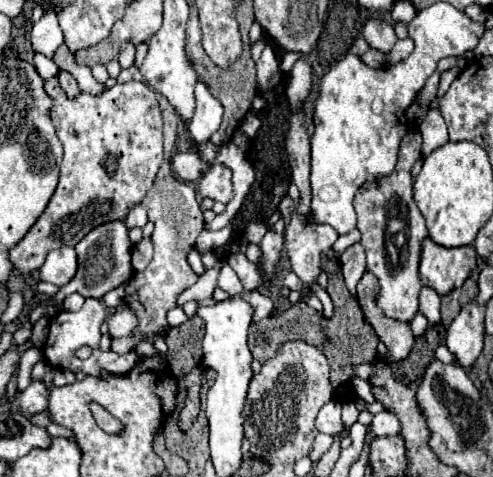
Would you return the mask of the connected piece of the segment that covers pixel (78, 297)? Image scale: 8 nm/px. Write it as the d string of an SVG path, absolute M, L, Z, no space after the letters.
M70 294L70 296L66 296L64 302L62 302L62 310L76 312L76 310L82 308L82 304L84 304L84 296L82 296L82 294Z

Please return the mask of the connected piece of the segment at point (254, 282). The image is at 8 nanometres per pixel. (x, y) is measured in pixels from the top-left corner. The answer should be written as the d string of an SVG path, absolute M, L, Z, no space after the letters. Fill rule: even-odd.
M236 252L236 254L230 254L228 258L228 264L234 268L234 272L238 274L240 282L244 284L246 290L256 290L262 286L264 278L262 278L262 272L256 264L248 262L246 256L242 252Z

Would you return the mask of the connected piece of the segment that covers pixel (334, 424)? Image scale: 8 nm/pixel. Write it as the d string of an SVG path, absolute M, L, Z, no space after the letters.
M334 398L330 400L320 412L318 412L318 418L316 418L316 428L324 434L340 434L344 424L340 420L340 402Z

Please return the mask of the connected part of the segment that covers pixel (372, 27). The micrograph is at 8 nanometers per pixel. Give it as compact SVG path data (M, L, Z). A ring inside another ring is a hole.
M370 20L364 26L362 34L364 34L364 40L368 42L368 46L382 52L382 54L388 54L392 50L392 46L396 44L394 28L386 20Z

